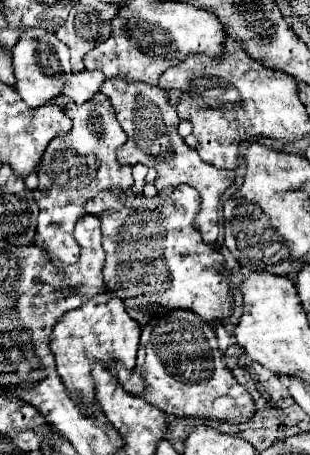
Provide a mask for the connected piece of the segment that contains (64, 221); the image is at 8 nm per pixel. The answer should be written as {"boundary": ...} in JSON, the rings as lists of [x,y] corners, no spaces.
{"boundary":[[[97,94],[87,104],[69,102],[64,111],[73,120],[73,128],[47,146],[37,170],[39,188],[33,192],[41,210],[35,244],[47,252],[57,268],[67,268],[79,260],[79,244],[73,238],[73,228],[81,218],[83,204],[101,190],[129,190],[133,186],[131,166],[117,160],[117,150],[127,142],[127,134],[119,126],[107,96]]]}

